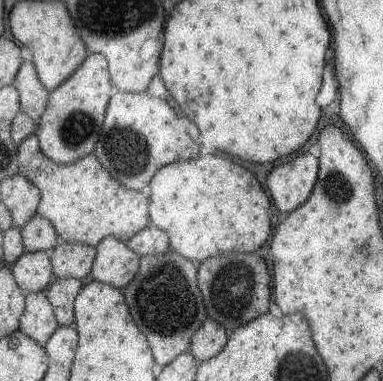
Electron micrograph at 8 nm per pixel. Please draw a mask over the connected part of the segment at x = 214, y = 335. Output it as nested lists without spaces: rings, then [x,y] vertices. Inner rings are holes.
[[[206,319],[192,335],[189,353],[197,361],[211,359],[224,349],[227,334],[222,325],[212,319]]]

